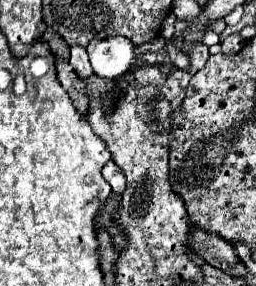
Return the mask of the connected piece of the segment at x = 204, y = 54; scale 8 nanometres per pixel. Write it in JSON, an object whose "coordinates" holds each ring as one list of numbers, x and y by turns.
{"coordinates":[[196,44,196,46,190,50,188,56,190,56,190,60,192,60,192,66,202,66,202,68,204,68,204,64,206,64,210,52,208,52,208,46]]}

